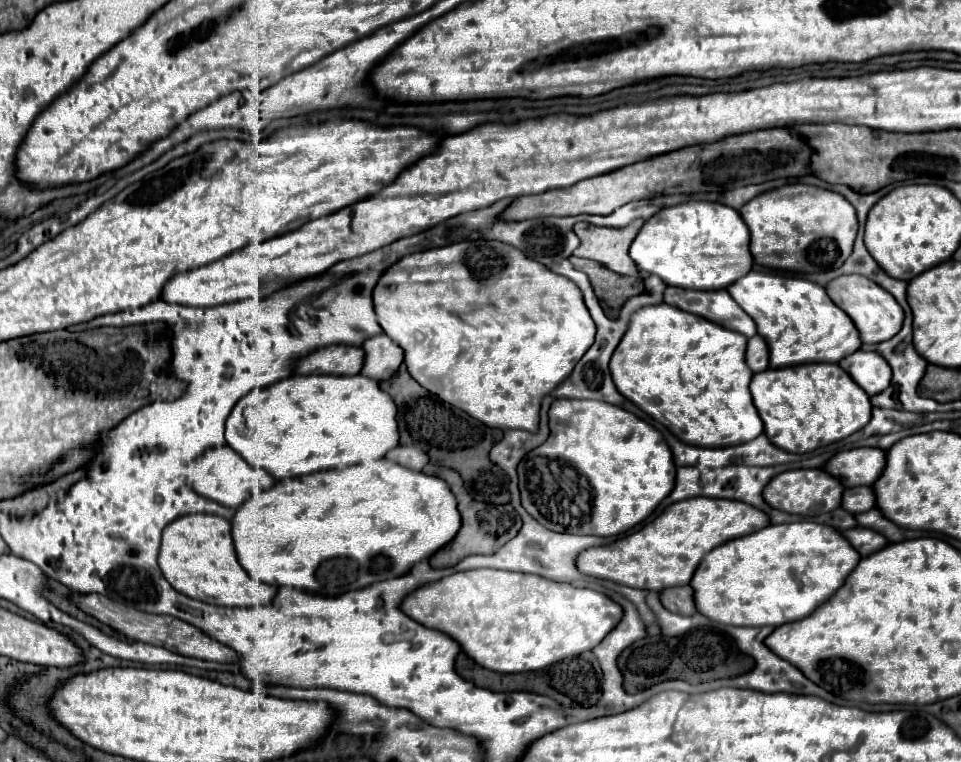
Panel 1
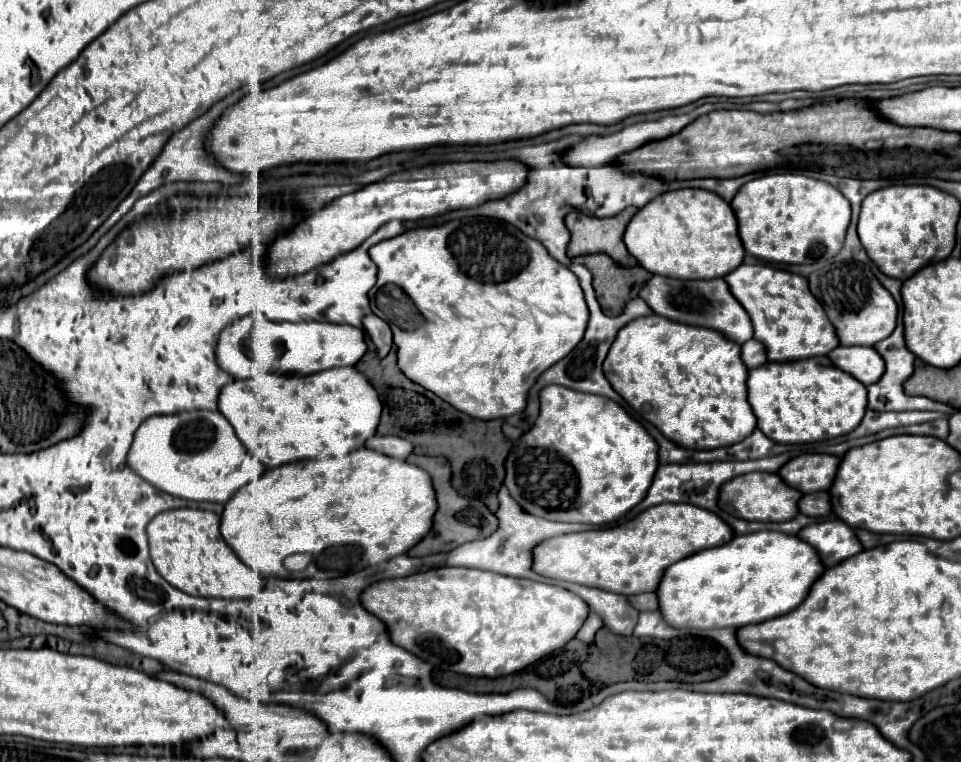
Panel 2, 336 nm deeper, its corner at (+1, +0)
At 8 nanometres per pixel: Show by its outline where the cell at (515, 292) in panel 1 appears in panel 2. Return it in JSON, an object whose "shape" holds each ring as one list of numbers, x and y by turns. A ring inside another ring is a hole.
{"shape":[[465,217,439,227,419,227,373,245,369,255,379,269,375,287,385,283,405,287,425,319,417,331,391,327,399,369,469,417,491,421,525,411,527,393,537,377,569,355,585,335,589,307,575,273,551,259,539,241,529,239,509,223]]}

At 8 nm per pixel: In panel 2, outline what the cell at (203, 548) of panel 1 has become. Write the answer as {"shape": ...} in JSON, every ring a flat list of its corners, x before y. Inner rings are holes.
{"shape":[[163,511,147,525,147,537,151,561,159,575,187,595,195,595,197,591,201,597,253,599,265,587,265,581,251,567,245,567,233,549,221,539,219,517,211,511]]}

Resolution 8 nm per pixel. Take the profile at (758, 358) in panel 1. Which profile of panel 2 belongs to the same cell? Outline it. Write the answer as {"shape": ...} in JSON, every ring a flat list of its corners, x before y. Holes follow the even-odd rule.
{"shape":[[749,339,747,343,743,343,741,347,741,359,747,365,747,369,759,367,763,363,767,363,767,355,765,355,765,347,761,343,757,343,757,339]]}

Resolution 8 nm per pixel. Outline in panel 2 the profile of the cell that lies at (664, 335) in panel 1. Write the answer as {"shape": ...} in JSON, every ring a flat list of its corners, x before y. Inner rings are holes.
{"shape":[[659,315,639,317,617,333,603,371,633,411,685,449,727,447,757,427,747,401,747,367,741,363,741,345,731,343,719,331,673,323]]}

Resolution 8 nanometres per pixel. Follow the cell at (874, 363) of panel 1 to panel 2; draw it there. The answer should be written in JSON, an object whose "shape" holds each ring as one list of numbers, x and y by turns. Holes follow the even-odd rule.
{"shape":[[837,347,829,353,829,359,841,371,853,375,863,385,877,383,885,371,885,361,873,347]]}

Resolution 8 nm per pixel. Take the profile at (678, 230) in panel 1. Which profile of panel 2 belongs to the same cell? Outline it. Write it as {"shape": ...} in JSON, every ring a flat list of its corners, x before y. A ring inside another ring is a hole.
{"shape":[[677,189,655,197,631,219,623,241,647,271,673,279,725,277,745,257,731,205,705,189]]}

